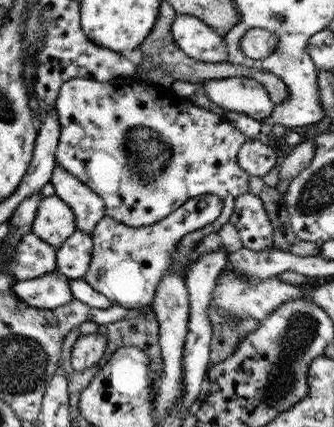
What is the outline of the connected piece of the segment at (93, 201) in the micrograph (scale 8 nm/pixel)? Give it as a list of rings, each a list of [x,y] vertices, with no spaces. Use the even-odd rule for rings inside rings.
[[[58,164],[50,182],[56,190],[54,194],[71,207],[76,228],[91,235],[97,223],[106,215],[103,199]]]

